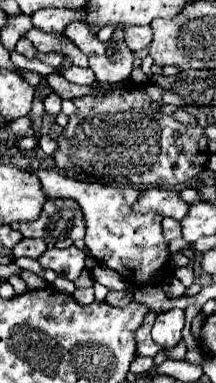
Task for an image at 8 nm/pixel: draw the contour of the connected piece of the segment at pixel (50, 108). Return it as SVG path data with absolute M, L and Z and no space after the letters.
M51 93L45 97L45 113L53 117L61 113L61 97L57 93Z

